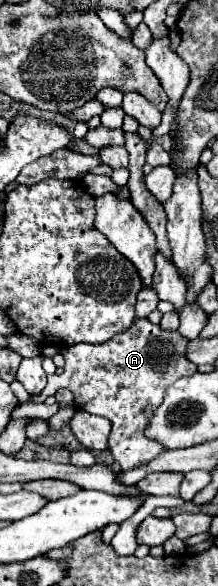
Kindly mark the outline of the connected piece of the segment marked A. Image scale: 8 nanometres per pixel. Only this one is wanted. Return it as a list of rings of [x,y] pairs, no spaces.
[[[136,319],[134,325],[100,345],[72,345],[60,353],[66,359],[64,373],[48,377],[48,385],[40,395],[30,395],[30,401],[44,403],[58,387],[66,387],[74,395],[76,407],[102,415],[112,421],[112,435],[108,447],[122,471],[140,467],[164,449],[144,435],[144,427],[152,411],[162,403],[166,387],[176,379],[194,375],[196,365],[186,359],[188,341],[178,331],[164,331],[148,319]]]

